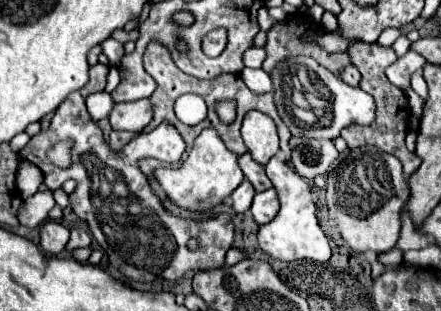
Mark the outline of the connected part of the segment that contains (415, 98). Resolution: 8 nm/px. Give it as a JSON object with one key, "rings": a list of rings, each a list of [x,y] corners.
{"rings":[[[406,88],[404,90],[406,92],[406,96],[408,96],[408,104],[410,104],[410,108],[412,108],[412,112],[420,118],[420,114],[422,114],[422,106],[424,106],[424,102],[422,102],[422,98],[412,90],[412,88]]]}

